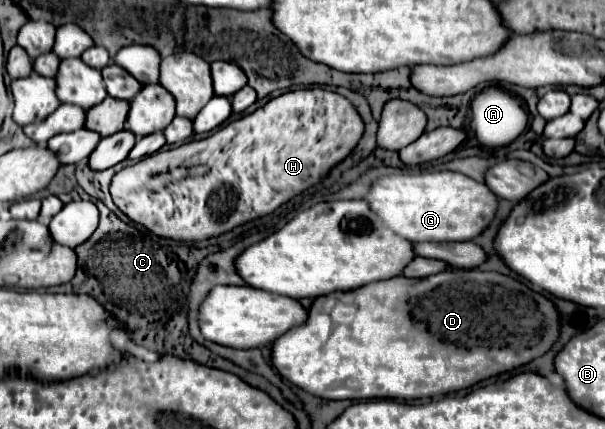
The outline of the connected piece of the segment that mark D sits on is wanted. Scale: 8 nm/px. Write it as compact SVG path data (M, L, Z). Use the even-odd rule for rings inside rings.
M442 271L424 279L408 279L408 277L392 277L392 279L384 279L384 281L374 281L368 283L364 287L358 287L354 291L334 291L328 295L322 295L318 299L312 301L310 309L308 309L308 317L304 323L288 329L284 335L276 337L270 343L270 359L272 359L272 367L284 377L288 379L292 385L304 389L310 395L316 395L320 399L428 399L428 397L436 397L436 395L446 395L446 393L454 393L460 389L466 389L478 381L484 381L488 377L494 377L498 373L510 371L518 365L524 365L540 355L544 355L552 343L558 337L558 313L552 305L550 299L546 299L542 293L532 291L528 285L494 273L494 271Z

